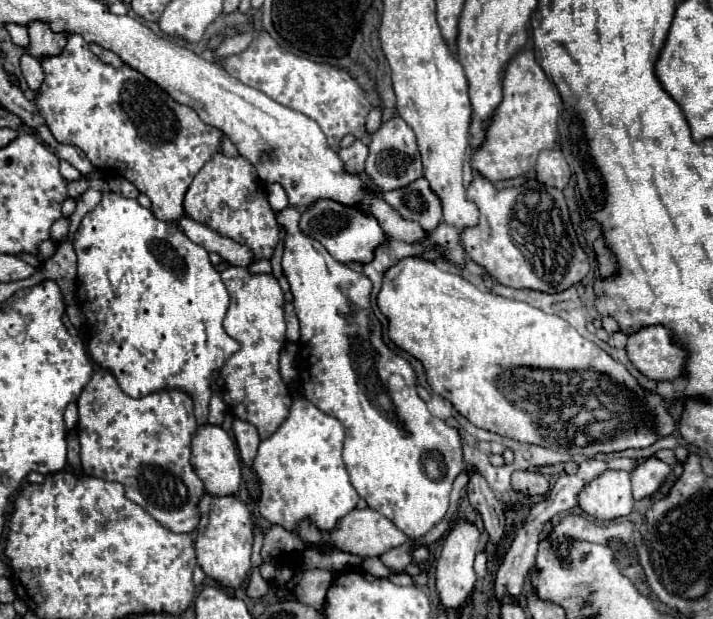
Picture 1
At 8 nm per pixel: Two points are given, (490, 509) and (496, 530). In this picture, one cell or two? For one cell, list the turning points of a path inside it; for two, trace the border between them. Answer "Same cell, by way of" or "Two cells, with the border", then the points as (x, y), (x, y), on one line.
Same cell, by way of (494, 520)

